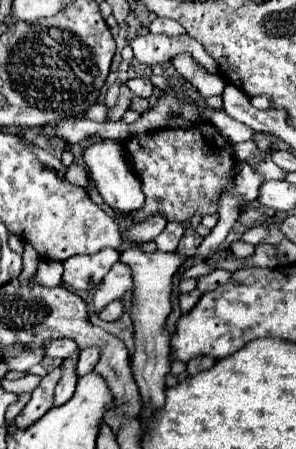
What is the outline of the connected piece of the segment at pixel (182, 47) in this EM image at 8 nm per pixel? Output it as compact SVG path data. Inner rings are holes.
M145 34L145 36L137 36L131 42L131 48L133 48L135 58L139 62L143 62L143 64L149 64L149 66L161 64L161 62L169 62L169 60L173 60L179 54L189 54L197 62L205 64L205 68L211 74L217 74L217 62L189 34L181 34L181 36Z

